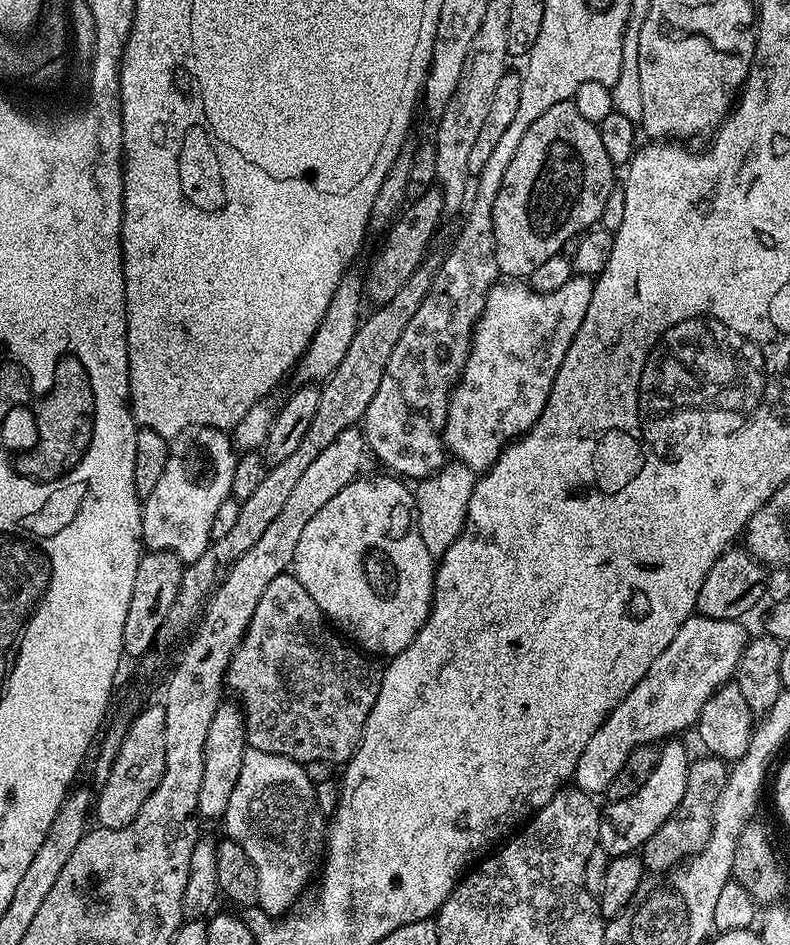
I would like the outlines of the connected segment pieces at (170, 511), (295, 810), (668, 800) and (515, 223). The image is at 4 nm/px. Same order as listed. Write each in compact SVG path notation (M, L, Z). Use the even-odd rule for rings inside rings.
M196 427L188 428L187 431L180 433L180 435L173 441L173 444L171 445L166 468L163 470L162 475L158 480L158 484L154 486L154 490L151 491L151 494L145 497L145 500L142 504L141 516L143 518L143 545L149 551L172 552L185 564L197 561L198 558L205 553L205 550L208 549L208 546L211 543L210 529L212 527L213 517L215 517L216 512L218 511L218 507L220 507L222 502L227 500L231 495L234 478L234 466L236 465L237 459L238 456L235 452L231 435L221 428Z
M245 747L242 770L238 773L238 782L234 782L230 802L226 802L223 824L223 835L237 843L253 863L258 880L256 904L260 911L273 918L285 915L305 895L304 887L311 880L313 883L326 844L326 816L316 801L316 785L310 782L307 767L282 754L266 754L266 750Z
M676 738L669 739L659 749L654 770L633 796L613 800L607 805L609 808L603 809L600 818L599 847L605 848L609 857L639 853L650 838L650 834L654 834L654 830L658 830L658 826L662 826L662 822L666 822L666 818L674 814L678 802L682 802L682 793L686 790L690 755L688 756L687 750L678 741L679 739Z
M571 100L550 106L550 110L546 110L546 114L538 117L534 126L522 134L522 142L518 142L518 150L514 150L510 166L506 166L502 190L498 190L498 198L494 202L494 254L501 277L532 277L534 270L538 270L546 258L561 255L568 243L569 247L581 234L599 225L608 208L612 187L618 184L616 172L610 162L610 154L606 154L602 147L599 127L586 122Z

